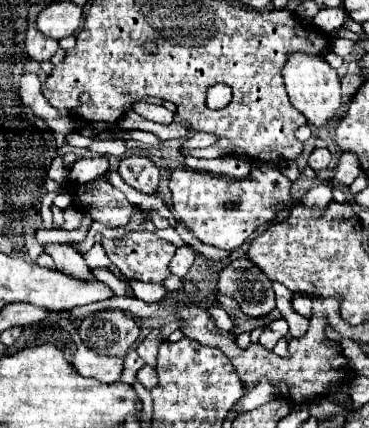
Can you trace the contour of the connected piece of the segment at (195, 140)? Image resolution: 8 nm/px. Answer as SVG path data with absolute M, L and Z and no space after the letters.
M192 133L188 139L180 141L180 145L184 149L196 149L196 147L204 149L204 147L214 145L214 143L216 143L216 135L206 135L206 133Z

